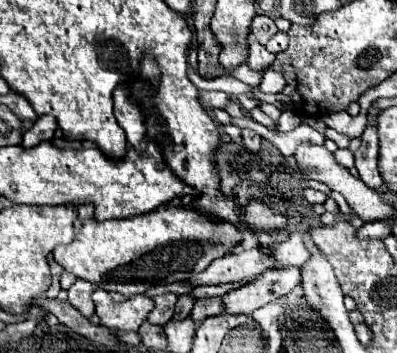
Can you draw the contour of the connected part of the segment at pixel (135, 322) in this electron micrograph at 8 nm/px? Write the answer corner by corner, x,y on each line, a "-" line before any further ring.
96,288
92,292
92,300
96,306
96,314
100,318
100,324
110,330
138,330
140,324
146,320
150,310
154,308
154,302
148,296
132,296
124,302
114,302
114,298
102,290

